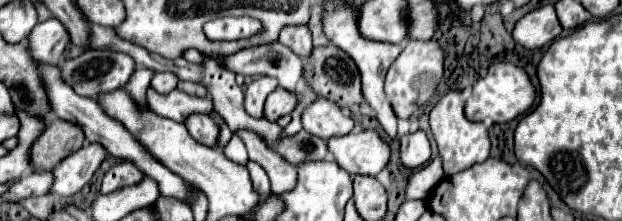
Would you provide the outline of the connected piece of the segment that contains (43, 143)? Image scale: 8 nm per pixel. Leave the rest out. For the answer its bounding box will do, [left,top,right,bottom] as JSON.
[30,120,82,172]

